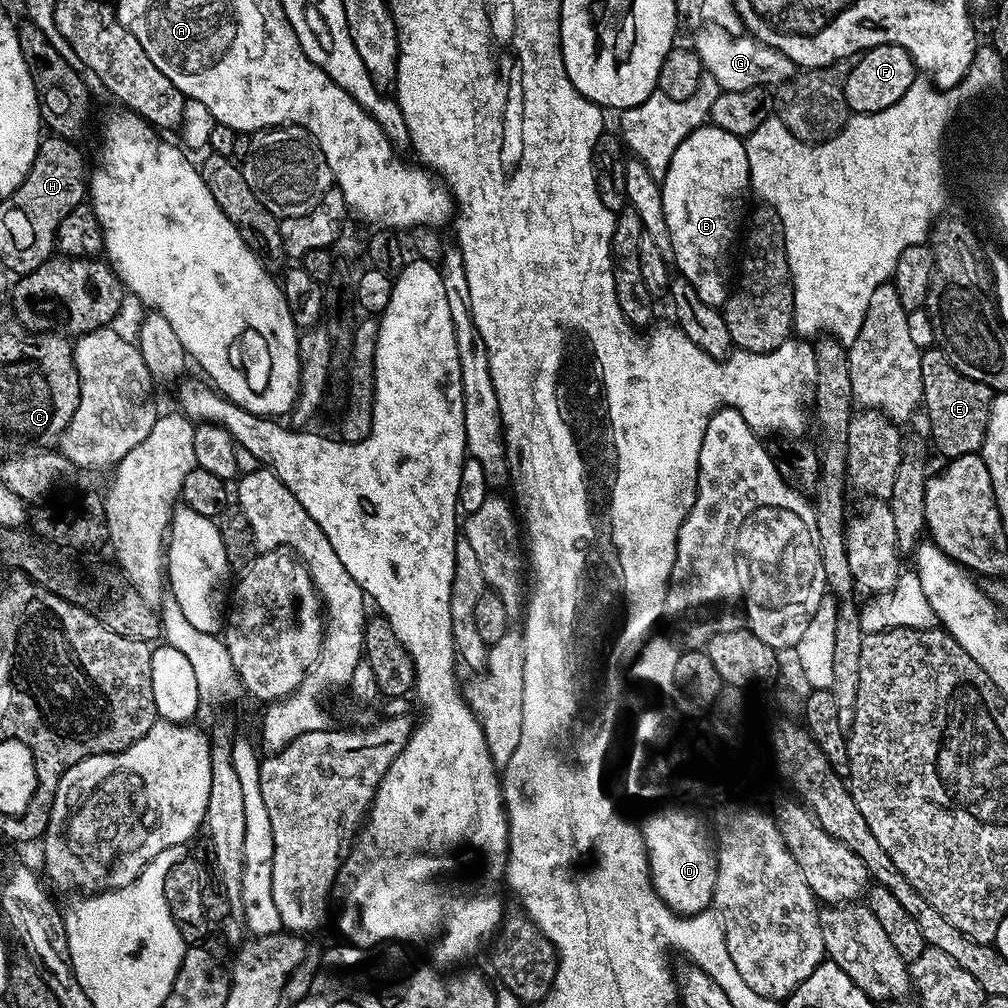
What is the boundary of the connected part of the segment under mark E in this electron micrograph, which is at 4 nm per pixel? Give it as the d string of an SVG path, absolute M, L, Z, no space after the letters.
M931 346L920 353L922 362L922 401L923 415L928 418L930 444L944 455L944 458L974 454L984 446L986 430L990 422L992 397L990 386L982 382L974 382L974 378L966 378L950 362L950 358L939 346Z

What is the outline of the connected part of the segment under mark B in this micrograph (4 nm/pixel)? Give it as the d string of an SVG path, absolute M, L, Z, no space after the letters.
M701 126L693 130L689 136L681 142L673 154L673 160L669 164L669 169L666 170L666 176L663 183L660 184L662 206L665 208L666 224L670 230L670 240L673 242L674 248L674 268L679 275L684 276L692 286L694 286L695 293L702 298L710 307L719 309L726 301L728 301L728 293L730 291L730 276L728 280L728 259L732 256L732 243L736 240L736 231L741 231L742 221L746 216L746 208L744 212L744 199L750 196L750 185L752 179L750 178L750 162L746 158L746 146L741 137L730 134L721 128L713 128L711 126Z

